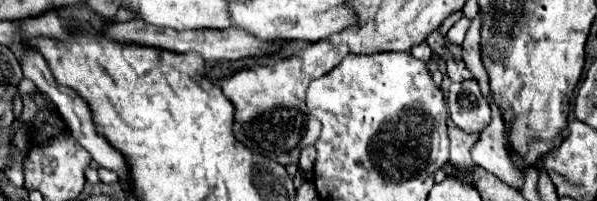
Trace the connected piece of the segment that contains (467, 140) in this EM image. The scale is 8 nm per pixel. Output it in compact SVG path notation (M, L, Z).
M450 128L448 134L450 134L450 162L456 168L464 168L464 172L470 172L472 168L476 168L470 156L470 150L476 144L480 134L466 134L466 132L460 132L460 128Z

